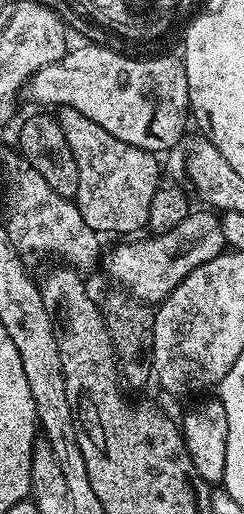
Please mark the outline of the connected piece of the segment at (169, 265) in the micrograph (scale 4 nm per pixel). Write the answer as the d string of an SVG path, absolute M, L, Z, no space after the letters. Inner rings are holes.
M200 207L197 213L196 210L190 211L186 219L170 231L149 238L149 241L136 241L133 245L120 245L113 251L112 257L105 256L102 261L105 271L117 281L115 284L120 289L127 290L144 303L166 300L187 273L226 249L221 218L204 207Z

